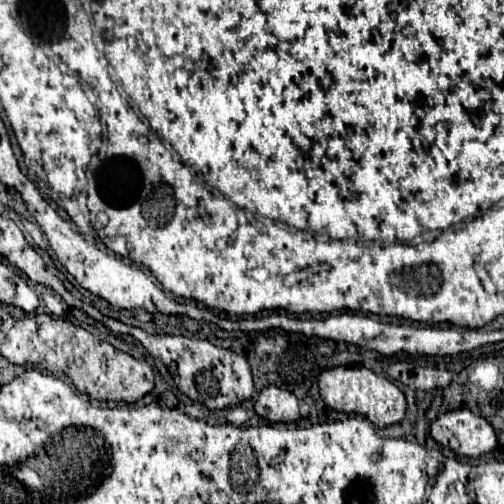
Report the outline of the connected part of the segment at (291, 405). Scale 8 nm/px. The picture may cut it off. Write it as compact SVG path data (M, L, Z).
M265 386L255 400L255 412L269 422L295 422L299 420L299 402L287 390Z

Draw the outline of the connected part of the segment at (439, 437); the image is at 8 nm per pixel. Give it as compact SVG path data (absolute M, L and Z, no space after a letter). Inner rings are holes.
M467 408L441 414L431 424L431 438L441 446L447 446L447 440L451 436L459 440L461 454L469 458L477 458L485 452L491 452L497 446L493 426Z

